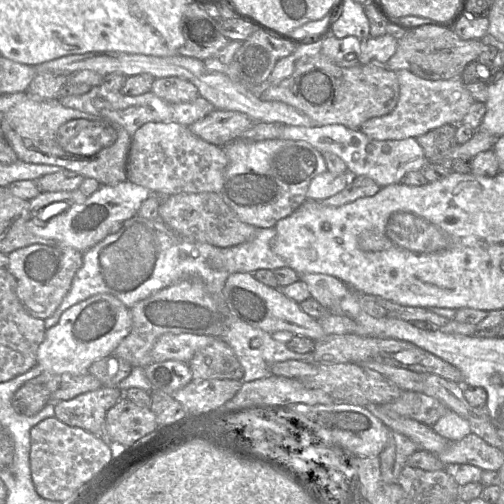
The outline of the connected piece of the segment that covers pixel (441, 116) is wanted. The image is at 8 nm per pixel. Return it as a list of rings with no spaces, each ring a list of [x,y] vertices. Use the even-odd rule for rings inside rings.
[[[398,70],[399,100],[394,110],[367,120],[360,131],[374,140],[417,138],[445,124],[460,124],[475,100],[461,78],[426,80],[408,70]]]

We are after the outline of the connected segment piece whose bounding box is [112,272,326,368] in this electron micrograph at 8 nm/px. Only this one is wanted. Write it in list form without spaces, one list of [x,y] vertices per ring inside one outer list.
[[[230,273],[220,293],[212,293],[206,283],[196,276],[184,276],[130,308],[132,326],[129,334],[114,349],[113,355],[127,361],[132,367],[151,364],[151,350],[164,334],[212,335],[220,337],[229,326],[241,319],[270,334],[291,332],[319,341],[326,336],[316,319],[306,314],[300,305],[258,280],[251,273]]]

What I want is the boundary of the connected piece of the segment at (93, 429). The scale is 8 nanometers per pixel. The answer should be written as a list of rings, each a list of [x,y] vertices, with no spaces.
[[[102,386],[70,400],[55,402],[54,417],[70,427],[84,429],[105,443],[110,443],[105,425],[106,414],[122,396],[123,392],[118,387]]]

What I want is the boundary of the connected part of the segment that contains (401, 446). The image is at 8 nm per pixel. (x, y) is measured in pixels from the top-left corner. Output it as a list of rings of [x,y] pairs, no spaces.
[[[391,432],[379,456],[382,482],[398,484],[400,473],[406,466],[407,459],[419,449],[419,446],[408,437],[397,432]]]

